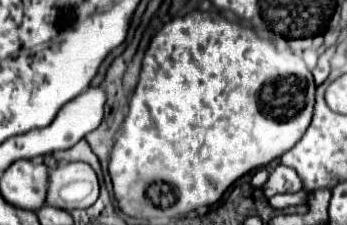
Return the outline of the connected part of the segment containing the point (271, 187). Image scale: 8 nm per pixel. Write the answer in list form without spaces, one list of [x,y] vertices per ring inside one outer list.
[[[279,164],[271,172],[267,184],[263,186],[263,192],[265,192],[267,198],[271,198],[273,194],[295,194],[295,192],[301,192],[301,190],[303,190],[303,182],[297,176],[297,172],[293,168],[283,166],[283,164]]]

